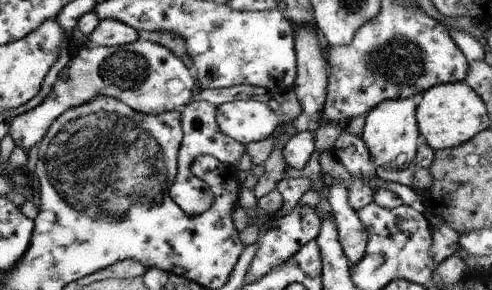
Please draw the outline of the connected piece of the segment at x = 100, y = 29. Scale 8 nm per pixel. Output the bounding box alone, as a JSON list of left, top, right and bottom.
[89,20,139,47]

